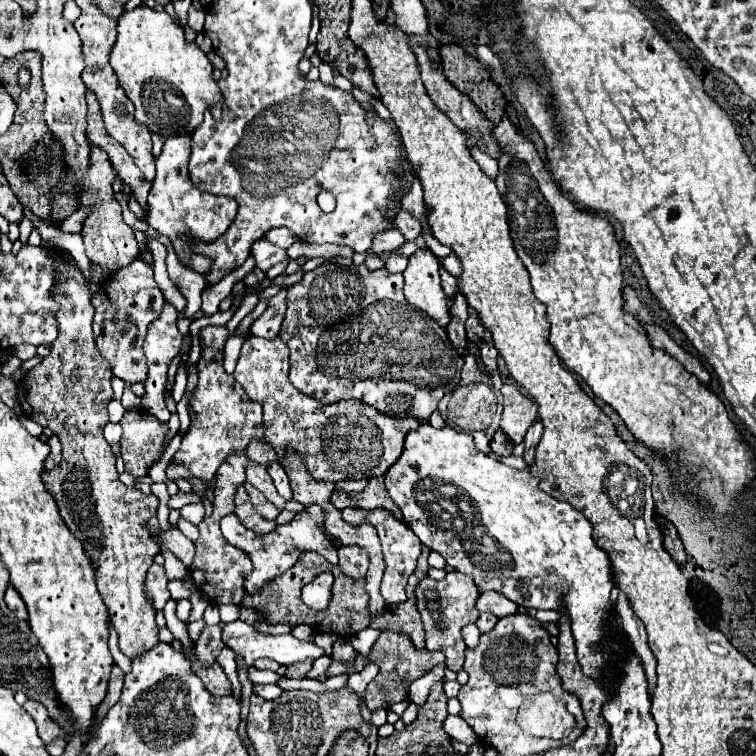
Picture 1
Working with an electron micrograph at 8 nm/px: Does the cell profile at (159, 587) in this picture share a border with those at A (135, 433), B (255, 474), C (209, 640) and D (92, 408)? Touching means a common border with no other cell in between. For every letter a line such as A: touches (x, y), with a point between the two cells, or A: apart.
A: apart
B: apart
C: apart
D: touches (146, 589)

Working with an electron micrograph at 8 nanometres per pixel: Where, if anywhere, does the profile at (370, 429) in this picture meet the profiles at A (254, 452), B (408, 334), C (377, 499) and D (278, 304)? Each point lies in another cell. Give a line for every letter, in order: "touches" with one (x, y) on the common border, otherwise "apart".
A: touches (272, 448)
B: touches (331, 402)
C: touches (375, 477)
D: touches (263, 337)

